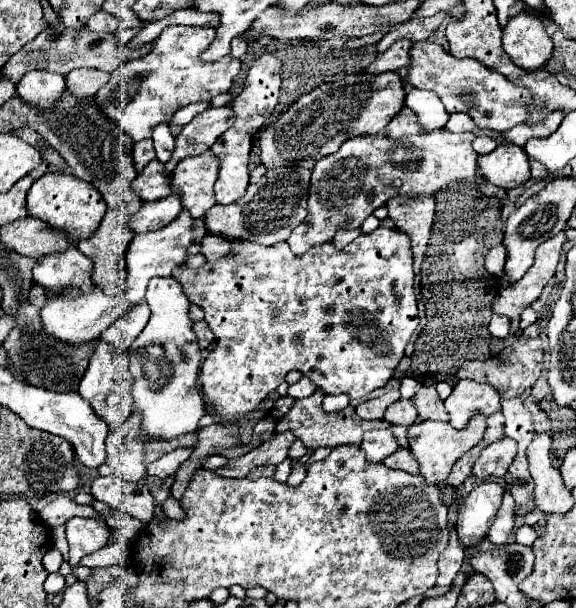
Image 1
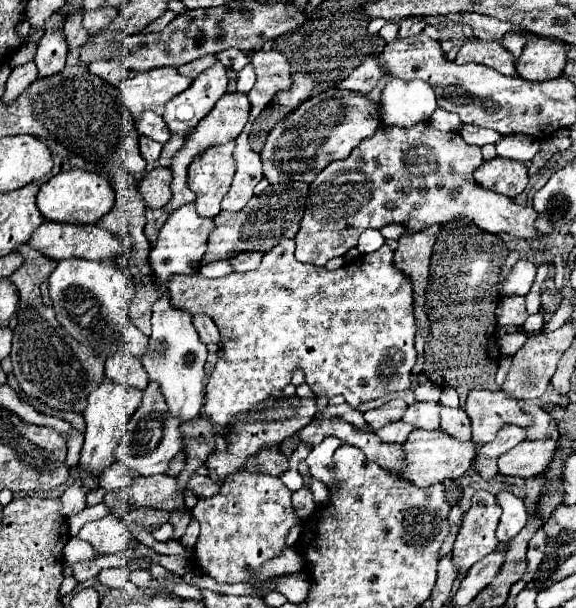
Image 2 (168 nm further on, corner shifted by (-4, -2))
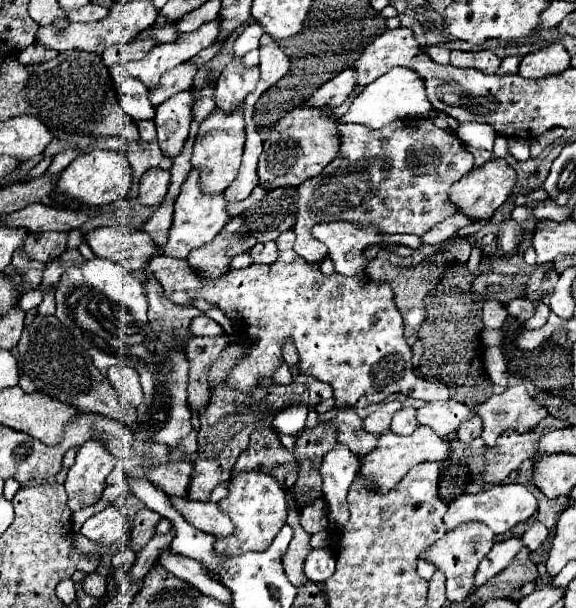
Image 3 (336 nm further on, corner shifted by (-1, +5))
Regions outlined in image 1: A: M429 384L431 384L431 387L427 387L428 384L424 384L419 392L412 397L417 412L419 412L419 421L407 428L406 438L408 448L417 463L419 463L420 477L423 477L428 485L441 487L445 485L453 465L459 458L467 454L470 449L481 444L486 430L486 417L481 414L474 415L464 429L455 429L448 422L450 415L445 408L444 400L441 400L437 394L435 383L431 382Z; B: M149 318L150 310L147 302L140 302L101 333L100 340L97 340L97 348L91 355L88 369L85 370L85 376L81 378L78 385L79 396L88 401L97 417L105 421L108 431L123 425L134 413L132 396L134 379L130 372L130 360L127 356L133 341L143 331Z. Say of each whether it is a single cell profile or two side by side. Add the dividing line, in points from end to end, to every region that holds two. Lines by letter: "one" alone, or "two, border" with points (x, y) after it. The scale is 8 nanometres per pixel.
A: two, border (419, 421), (421, 419), (432, 419), (447, 422)
B: two, border (100, 340), (104, 340), (117, 353), (123, 354), (126, 357)

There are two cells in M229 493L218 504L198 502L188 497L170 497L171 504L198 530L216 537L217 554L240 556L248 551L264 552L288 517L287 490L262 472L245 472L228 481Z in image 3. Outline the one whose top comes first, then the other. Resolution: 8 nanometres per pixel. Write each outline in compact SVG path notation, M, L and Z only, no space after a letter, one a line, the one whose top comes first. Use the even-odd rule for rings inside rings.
M245 472L232 476L228 481L229 493L218 503L218 507L229 514L236 530L226 539L215 539L217 554L240 556L248 551L264 552L288 517L287 490L280 487L276 479L262 472Z
M170 497L171 504L185 516L188 523L194 525L198 530L211 534L217 539L226 539L234 535L235 524L232 523L229 514L212 502L198 502L188 497Z

